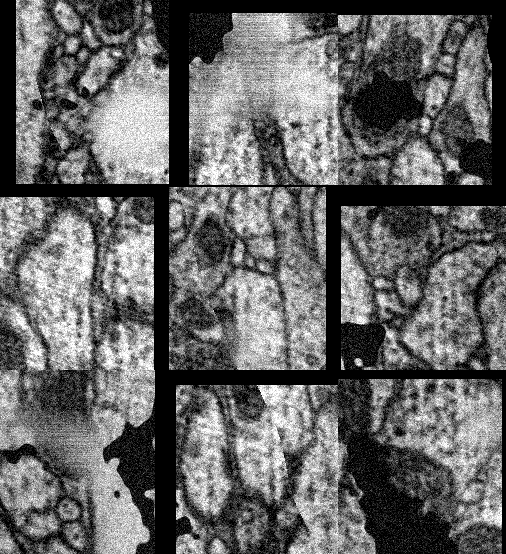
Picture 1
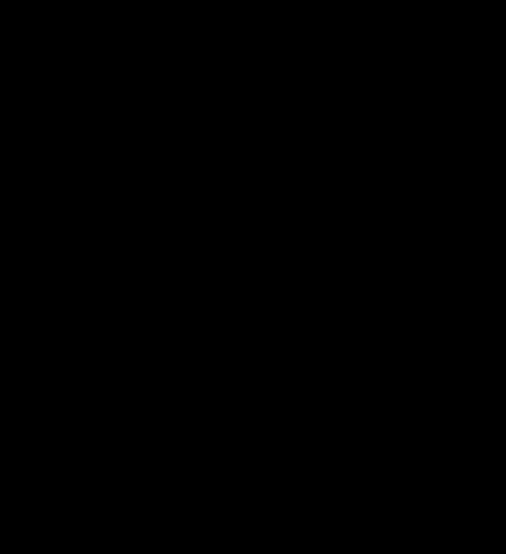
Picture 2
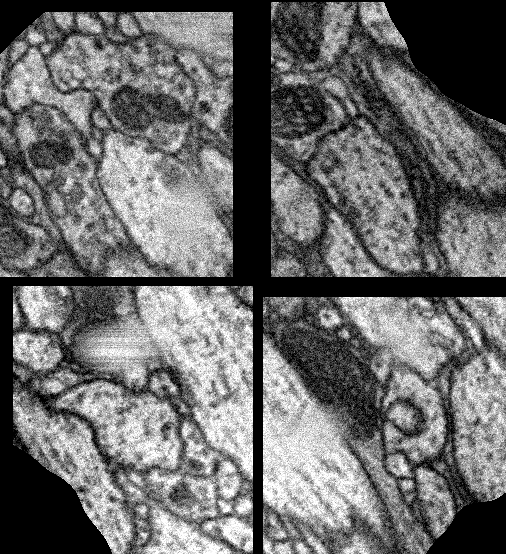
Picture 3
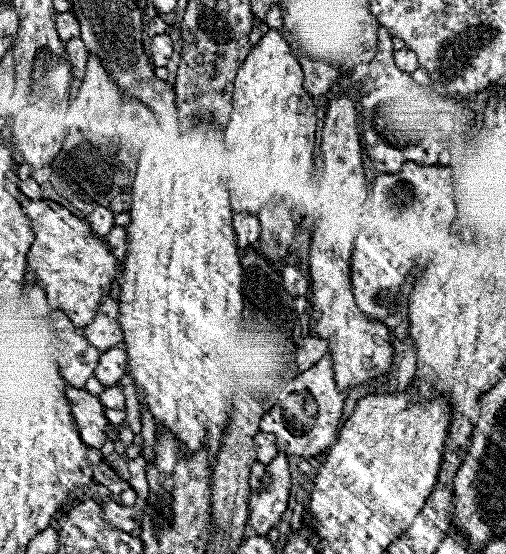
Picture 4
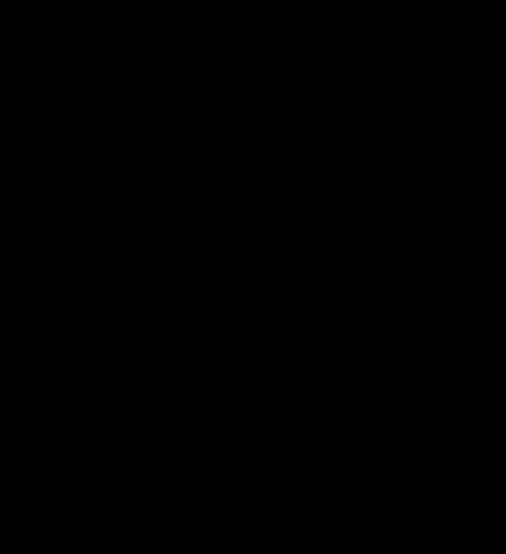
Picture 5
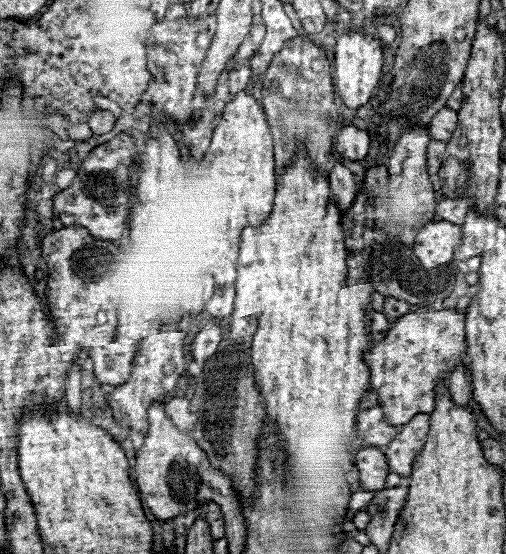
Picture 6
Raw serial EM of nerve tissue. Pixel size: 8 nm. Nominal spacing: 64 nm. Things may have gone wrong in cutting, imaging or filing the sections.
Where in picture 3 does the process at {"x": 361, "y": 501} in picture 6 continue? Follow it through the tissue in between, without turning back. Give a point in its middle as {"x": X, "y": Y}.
{"x": 244, "y": 505}

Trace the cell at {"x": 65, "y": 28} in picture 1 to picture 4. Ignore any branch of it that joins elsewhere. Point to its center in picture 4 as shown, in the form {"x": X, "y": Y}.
{"x": 111, "y": 367}

